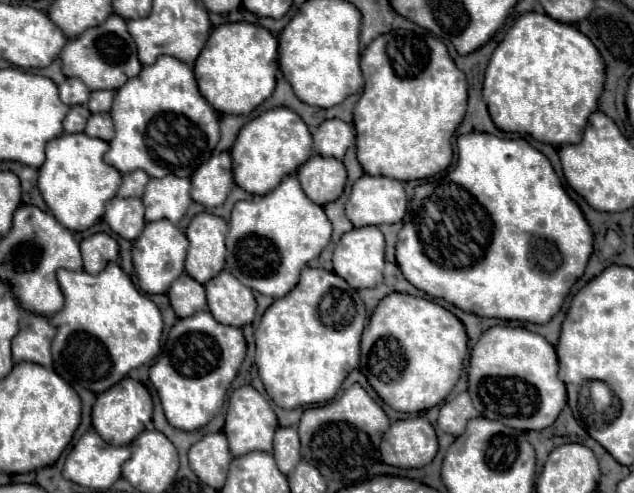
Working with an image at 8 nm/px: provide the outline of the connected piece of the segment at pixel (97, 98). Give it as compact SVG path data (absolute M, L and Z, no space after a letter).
M92 91L88 109L92 113L106 113L106 111L110 111L112 101L114 101L114 91Z

